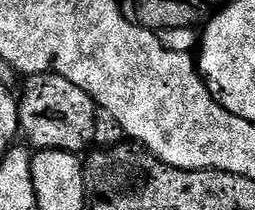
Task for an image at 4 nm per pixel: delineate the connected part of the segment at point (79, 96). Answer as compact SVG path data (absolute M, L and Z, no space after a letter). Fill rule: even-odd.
M37 72L27 77L23 84L24 93L18 96L20 132L33 149L49 148L80 154L83 148L93 147L98 105L86 90L74 86L74 82L66 82L57 72Z

